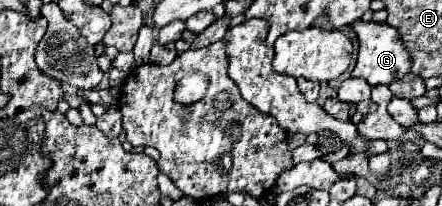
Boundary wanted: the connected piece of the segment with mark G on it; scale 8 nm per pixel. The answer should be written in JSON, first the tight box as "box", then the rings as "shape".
{"box":[352,21,412,85],"shape":[[[356,21],[352,23],[358,39],[360,39],[360,51],[358,61],[352,71],[352,77],[364,77],[370,85],[390,85],[392,81],[402,79],[412,69],[412,57],[410,51],[402,45],[400,33],[392,29],[386,23],[374,23],[374,21]]]}

